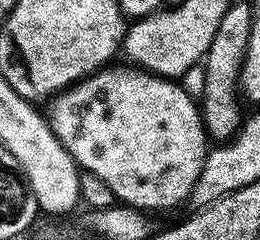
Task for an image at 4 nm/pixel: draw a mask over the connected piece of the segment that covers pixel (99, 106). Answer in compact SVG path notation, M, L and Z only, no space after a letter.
M108 66L102 68L95 75L82 80L80 84L75 84L65 92L59 93L50 101L51 114L49 113L49 123L56 138L63 143L65 150L73 154L73 158L79 164L83 172L92 172L109 190L113 190L116 201L120 205L128 208L140 208L142 212L156 214L155 212L167 212L170 208L179 208L190 201L193 190L197 186L197 178L201 178L201 170L207 161L209 151L209 137L207 129L204 127L203 114L197 100L190 96L182 87L182 83L173 80L162 80L160 76L152 76L150 72L144 72L134 66L122 66L115 68Z

